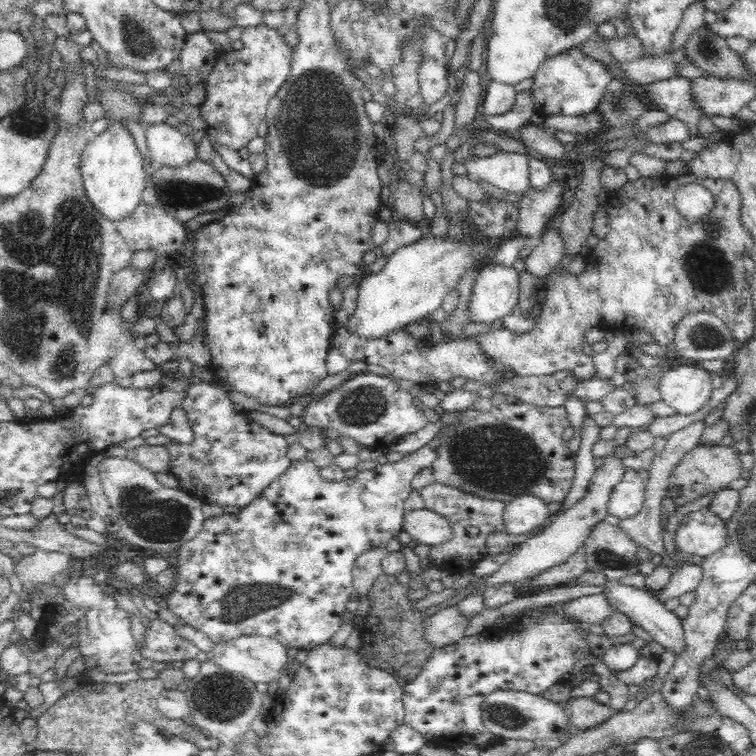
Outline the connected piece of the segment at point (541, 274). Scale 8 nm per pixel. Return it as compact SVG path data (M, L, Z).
M550 227L530 246L528 258L524 260L524 268L535 278L547 279L563 258L564 242L559 232Z

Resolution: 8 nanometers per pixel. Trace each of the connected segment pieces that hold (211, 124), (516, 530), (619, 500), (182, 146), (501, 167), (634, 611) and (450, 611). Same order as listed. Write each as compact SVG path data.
M264 24L250 26L242 30L241 42L243 49L221 52L212 71L205 79L205 101L198 106L200 117L204 120L204 137L208 144L219 149L219 146L230 147L234 151L247 146L257 135L258 124L265 120L269 100L278 92L288 78L292 68L293 48L284 41L284 37L277 30Z
M521 494L505 503L504 522L508 534L524 535L544 524L550 514L548 503L534 494Z
M628 467L623 479L614 486L608 502L608 511L620 520L640 514L644 508L646 483L640 479L638 471Z
M160 122L145 126L147 148L155 166L184 166L197 159L198 146L191 136L184 135L174 126Z
M498 151L492 156L467 159L464 165L469 177L477 183L483 179L511 193L523 193L531 188L529 157L524 154Z
M606 582L603 594L614 606L626 614L634 625L640 626L652 636L653 640L661 644L666 650L670 650L676 659L686 648L682 619L678 618L674 611L670 612L664 607L664 602L654 596L646 588L641 589L620 582Z
M455 605L441 608L435 614L425 618L422 624L422 637L433 649L445 647L464 637L469 620L460 617Z

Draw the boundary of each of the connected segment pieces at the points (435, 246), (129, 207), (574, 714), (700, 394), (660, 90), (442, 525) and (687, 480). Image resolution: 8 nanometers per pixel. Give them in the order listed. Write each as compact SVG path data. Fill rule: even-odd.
M425 236L416 244L400 248L387 258L380 273L372 273L356 283L356 309L348 314L344 328L360 338L376 340L395 333L410 322L428 318L430 313L442 306L443 299L456 289L462 274L488 260L489 251L487 244L471 237L457 244L450 238L435 240Z
M121 120L111 121L105 131L87 143L81 154L80 174L86 197L111 222L127 218L141 203L142 188L146 184L143 168L134 137Z
M576 697L563 706L571 727L582 731L600 726L615 714L608 705L600 704L592 697Z
M697 363L691 366L680 364L665 370L660 382L658 382L658 390L664 403L674 408L676 413L692 414L708 402L713 388L708 372Z
M682 76L656 80L644 85L644 93L641 95L644 102L656 104L660 110L664 110L672 119L678 119L688 127L688 138L698 136L698 124L702 117L700 109L696 109L696 103L690 97L690 83Z
M406 510L402 514L401 530L410 534L416 542L425 545L436 545L452 538L452 527L446 518L432 513L432 510Z
M699 443L686 454L682 454L680 462L670 470L670 476L666 482L666 494L668 493L676 506L684 506L688 502L698 500L704 494L728 487L730 482L741 478L741 470L741 460L732 443Z

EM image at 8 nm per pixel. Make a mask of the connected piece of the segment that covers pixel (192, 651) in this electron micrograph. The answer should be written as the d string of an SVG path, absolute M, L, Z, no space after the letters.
M158 618L152 619L147 628L144 627L144 646L136 646L136 649L140 651L142 658L165 663L195 659L201 652L194 643L181 637L173 626Z

